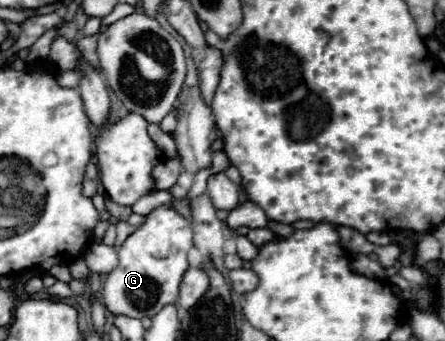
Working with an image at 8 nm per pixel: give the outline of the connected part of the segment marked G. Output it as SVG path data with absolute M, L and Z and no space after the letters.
M161 205L155 211L151 211L145 219L145 223L131 233L125 243L119 247L119 265L107 275L105 285L103 285L103 299L105 299L105 307L117 315L123 313L127 317L135 317L135 319L143 319L143 317L155 317L165 305L177 303L177 295L179 295L179 283L183 279L183 273L187 271L189 263L187 263L187 253L193 247L193 231L191 231L191 223L177 215L171 207Z

